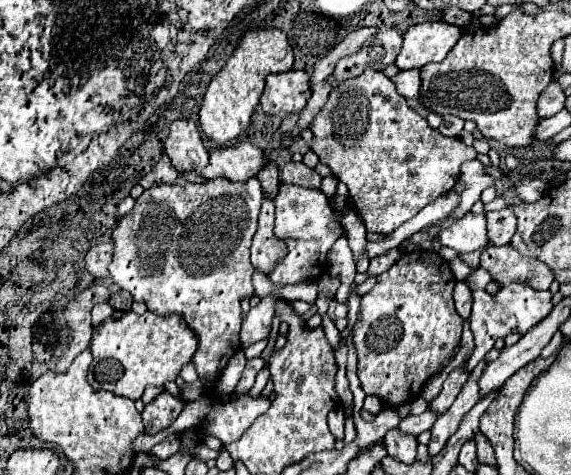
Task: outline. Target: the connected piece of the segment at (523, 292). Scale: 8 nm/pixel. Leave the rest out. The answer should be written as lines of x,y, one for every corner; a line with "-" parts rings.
512,283
508,287
502,287
498,295
490,295
490,293
486,293
484,287
474,285
472,297
474,297
474,305
472,305
472,315
470,315
470,327
472,327
472,333
474,333
476,349
470,357
470,361
466,363
466,367
470,371
494,347
494,341
498,337
506,337
508,333
524,335
536,323
540,323
544,317
548,317
550,311
552,311
552,293
550,291
536,291
536,289
532,289
528,285
520,285
520,283

